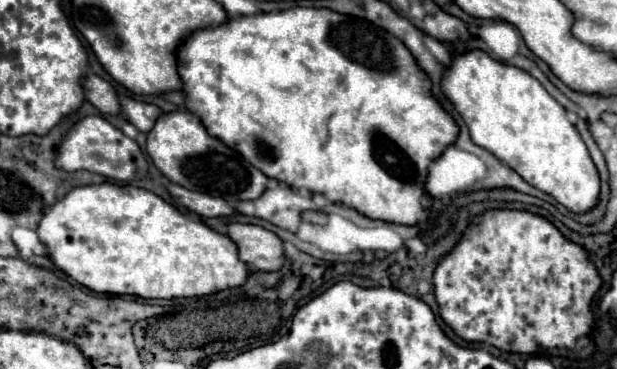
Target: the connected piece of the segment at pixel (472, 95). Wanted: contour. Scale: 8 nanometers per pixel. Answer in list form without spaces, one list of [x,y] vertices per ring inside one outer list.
[[[469,51],[453,57],[453,63],[447,67],[441,81],[441,89],[465,119],[475,145],[483,145],[483,149],[495,153],[499,161],[515,169],[529,185],[551,195],[573,213],[587,213],[587,209],[599,201],[599,173],[583,145],[583,139],[579,137],[579,131],[569,123],[563,105],[559,105],[535,77],[523,69],[493,61],[483,51]]]

